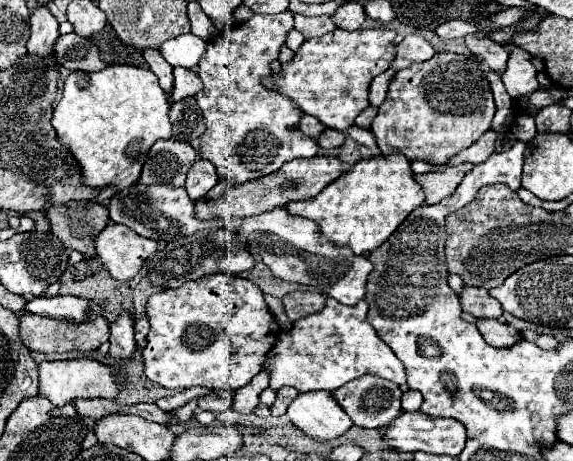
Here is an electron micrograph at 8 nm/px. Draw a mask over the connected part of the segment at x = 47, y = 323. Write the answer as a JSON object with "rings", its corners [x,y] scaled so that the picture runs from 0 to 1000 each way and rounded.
{"rings":[[[40,679],[33,688],[33,722],[51,753],[51,761],[72,761],[72,766],[113,766],[113,761],[166,761],[173,748],[190,740],[190,701],[180,683],[162,683],[155,701],[113,701],[58,679]]]}

